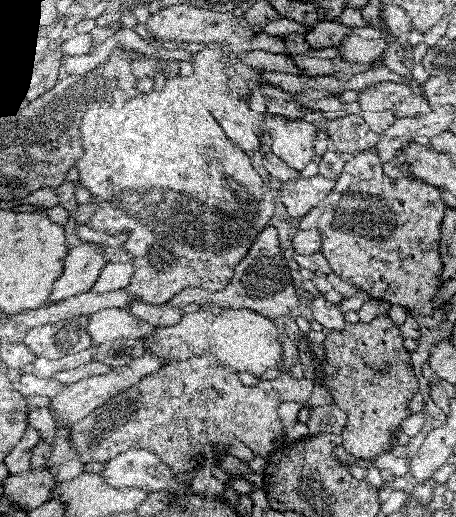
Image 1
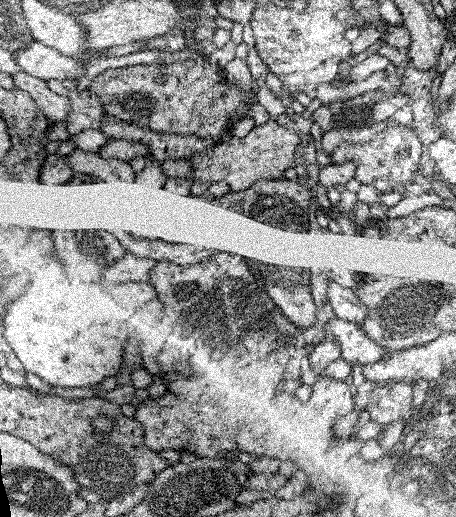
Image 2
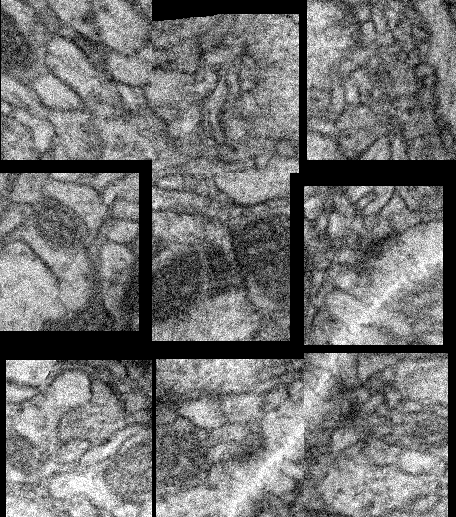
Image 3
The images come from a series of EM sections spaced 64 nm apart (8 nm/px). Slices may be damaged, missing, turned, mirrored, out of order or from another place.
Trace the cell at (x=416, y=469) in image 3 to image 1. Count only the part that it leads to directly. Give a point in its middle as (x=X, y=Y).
(x=367, y=43)

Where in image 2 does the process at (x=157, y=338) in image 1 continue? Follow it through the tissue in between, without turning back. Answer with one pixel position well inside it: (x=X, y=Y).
(x=268, y=151)

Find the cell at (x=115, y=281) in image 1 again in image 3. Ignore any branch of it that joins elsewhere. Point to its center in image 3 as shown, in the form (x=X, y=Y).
(x=126, y=233)

